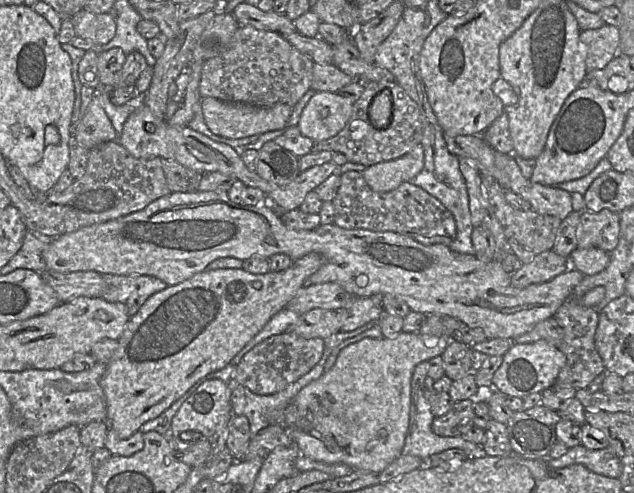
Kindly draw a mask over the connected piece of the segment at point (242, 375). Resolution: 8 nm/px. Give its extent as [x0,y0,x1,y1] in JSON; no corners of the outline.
[235,332,324,395]

